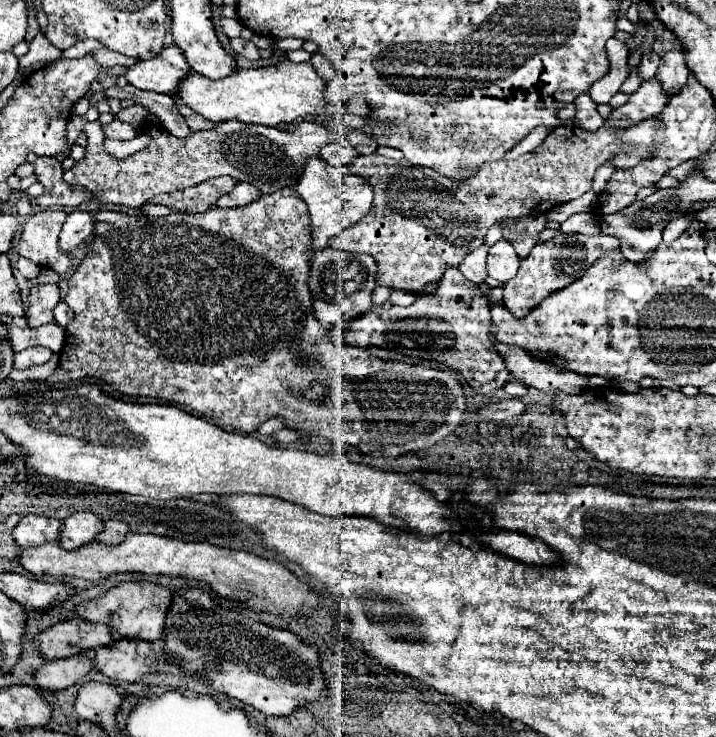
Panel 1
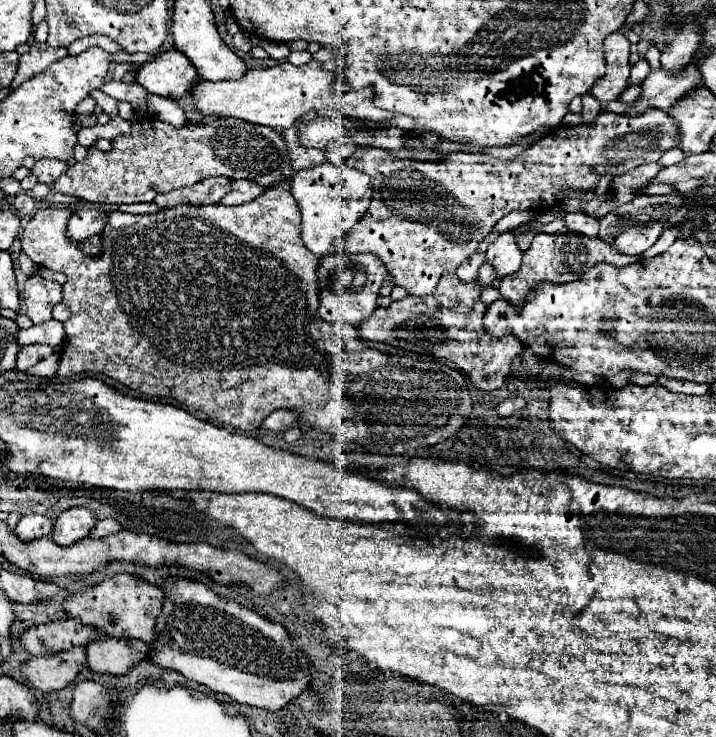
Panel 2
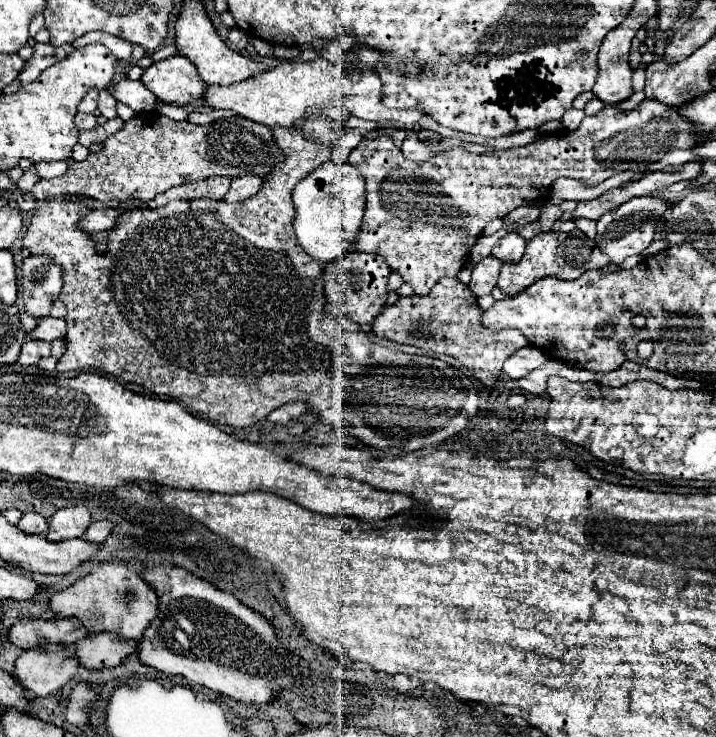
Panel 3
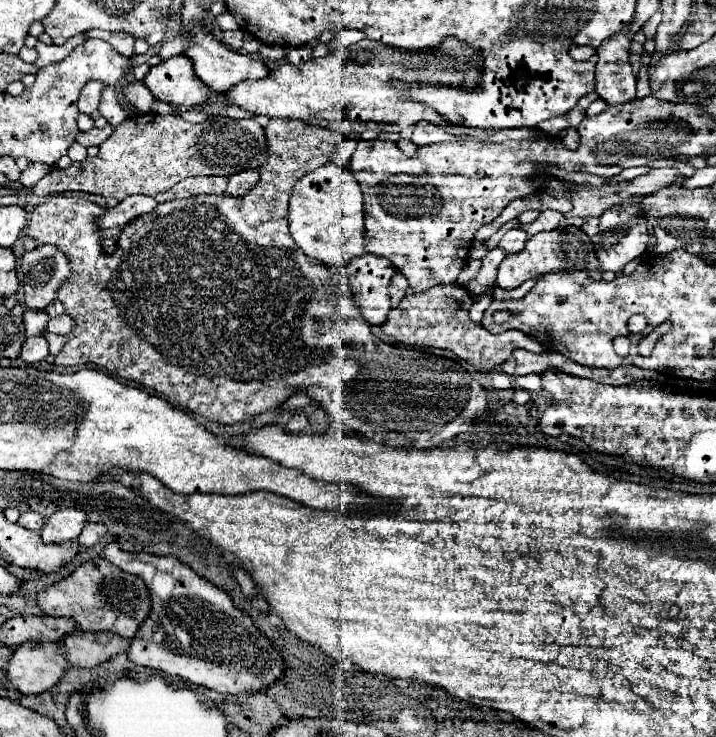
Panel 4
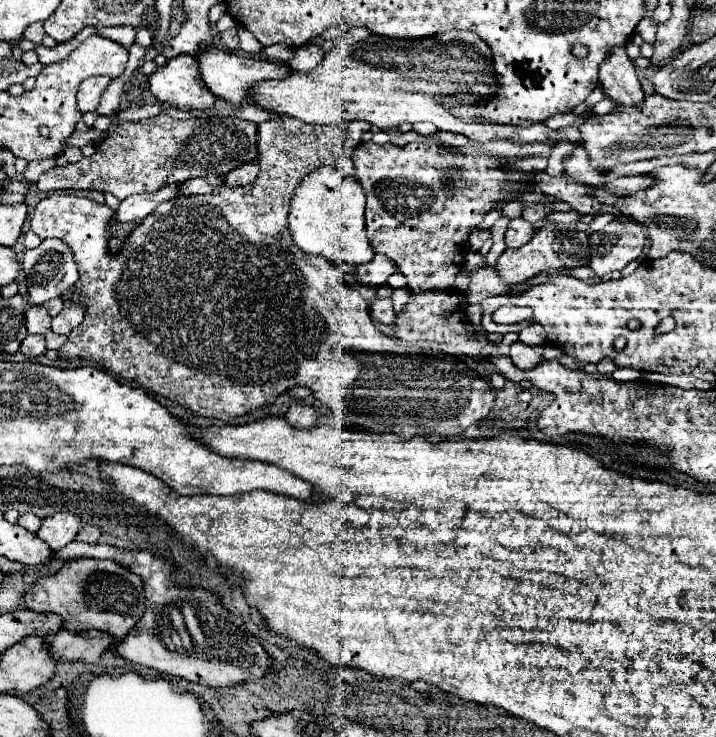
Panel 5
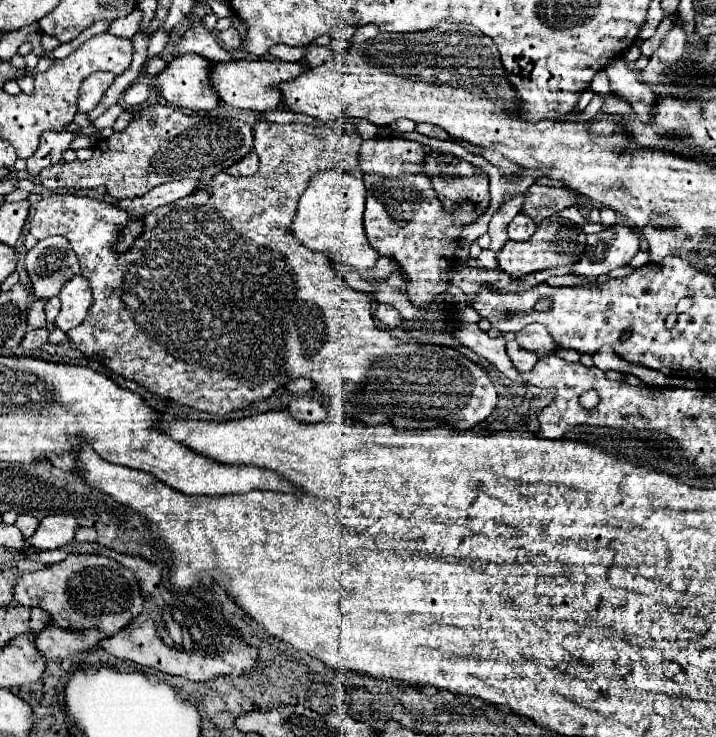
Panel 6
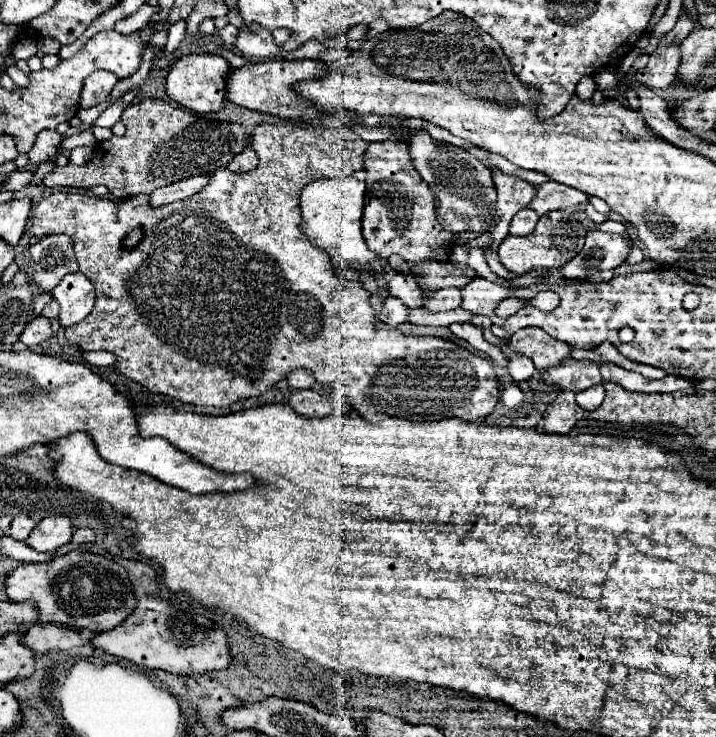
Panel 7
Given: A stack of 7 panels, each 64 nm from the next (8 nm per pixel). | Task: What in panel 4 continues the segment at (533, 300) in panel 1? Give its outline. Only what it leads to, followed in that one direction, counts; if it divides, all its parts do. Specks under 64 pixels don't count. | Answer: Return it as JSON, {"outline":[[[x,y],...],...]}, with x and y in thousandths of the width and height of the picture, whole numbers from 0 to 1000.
{"outline":[[[793,309],[793,312],[771,312],[771,315],[754,315],[749,320],[740,320],[735,328],[735,336],[723,342],[721,347],[707,347],[696,364],[696,388],[704,393],[723,391],[729,383],[765,372],[765,369],[802,369],[802,366],[832,366],[835,350],[827,334],[824,320],[818,320],[810,309]]]}

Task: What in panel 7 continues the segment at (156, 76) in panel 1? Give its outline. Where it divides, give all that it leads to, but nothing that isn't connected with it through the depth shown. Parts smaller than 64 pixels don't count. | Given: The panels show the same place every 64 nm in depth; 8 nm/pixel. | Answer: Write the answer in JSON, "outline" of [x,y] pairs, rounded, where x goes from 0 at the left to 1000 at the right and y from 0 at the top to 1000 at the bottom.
{"outline":[[[260,73],[249,79],[232,103],[232,128],[251,144],[271,152],[304,152],[313,141],[313,106],[318,103],[321,87],[299,73]]]}

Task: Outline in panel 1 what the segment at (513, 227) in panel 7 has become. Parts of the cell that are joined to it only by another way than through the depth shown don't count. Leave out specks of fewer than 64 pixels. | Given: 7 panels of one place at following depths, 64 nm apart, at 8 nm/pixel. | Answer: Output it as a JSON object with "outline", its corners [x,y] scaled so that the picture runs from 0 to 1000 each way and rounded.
{"outline":[[[698,326],[693,328],[687,336],[684,336],[684,345],[682,345],[682,372],[696,380],[696,383],[709,383],[721,374],[723,369],[723,347],[718,342],[718,334],[707,326]]]}

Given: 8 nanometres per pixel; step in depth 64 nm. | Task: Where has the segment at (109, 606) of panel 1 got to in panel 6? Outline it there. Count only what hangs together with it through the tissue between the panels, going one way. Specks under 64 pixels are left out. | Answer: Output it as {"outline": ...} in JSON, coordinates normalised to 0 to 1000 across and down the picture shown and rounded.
{"outline":[[[98,752],[84,765],[73,765],[53,776],[36,776],[34,784],[22,790],[20,809],[31,822],[56,822],[59,828],[64,828],[73,836],[73,847],[84,852],[92,855],[137,852],[148,863],[159,863],[198,830],[198,806],[193,787],[187,787],[187,779],[170,765],[165,765],[162,760],[148,754],[131,754],[131,752]]]}

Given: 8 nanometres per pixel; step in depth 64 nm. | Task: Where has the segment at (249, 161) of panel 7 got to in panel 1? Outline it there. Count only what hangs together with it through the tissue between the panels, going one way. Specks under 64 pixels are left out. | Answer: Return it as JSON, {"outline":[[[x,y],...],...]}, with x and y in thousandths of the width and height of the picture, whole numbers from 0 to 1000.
{"outline":[[[332,247],[330,255],[318,263],[313,263],[304,274],[302,274],[302,282],[335,282],[335,280],[344,280],[344,277],[352,277],[355,271],[363,269],[363,258],[355,255],[352,250],[346,247]]]}

